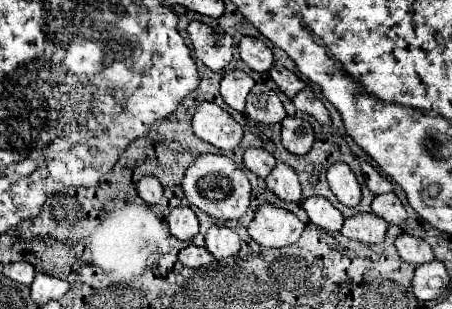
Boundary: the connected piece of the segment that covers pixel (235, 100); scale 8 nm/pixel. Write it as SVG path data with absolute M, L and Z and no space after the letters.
M229 71L221 79L221 97L231 109L243 113L245 97L253 85L255 85L255 81L245 71Z

